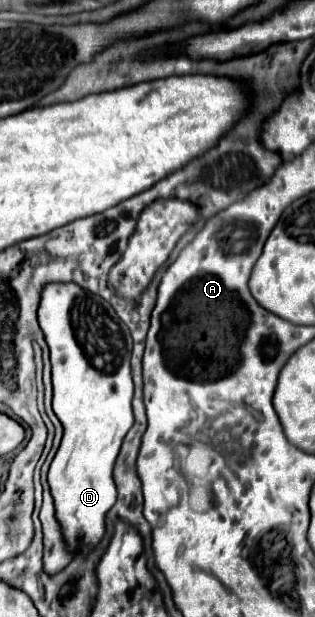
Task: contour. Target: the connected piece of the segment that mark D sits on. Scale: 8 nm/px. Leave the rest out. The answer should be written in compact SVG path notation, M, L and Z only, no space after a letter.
M74 282L48 284L42 290L38 322L50 346L52 360L52 384L54 400L52 408L64 426L60 448L48 470L48 484L56 506L56 520L62 528L62 538L68 552L88 556L102 540L106 530L106 512L116 502L116 484L112 478L114 460L120 452L122 438L134 424L132 416L132 376L130 376L130 352L132 338L128 326L116 316L114 308L96 294L84 292Z

